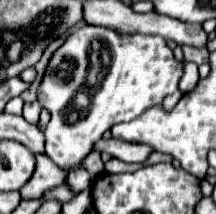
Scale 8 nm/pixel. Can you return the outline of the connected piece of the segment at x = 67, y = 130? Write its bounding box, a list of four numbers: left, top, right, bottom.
[39,25,183,193]

